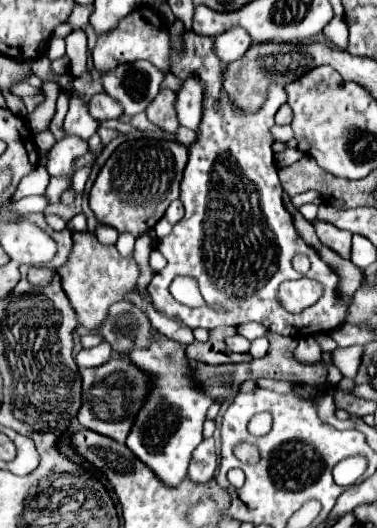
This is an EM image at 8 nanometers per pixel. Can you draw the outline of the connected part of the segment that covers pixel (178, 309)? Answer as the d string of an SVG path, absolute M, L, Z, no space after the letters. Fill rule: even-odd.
M185 31L183 43L191 43L193 53L179 53L171 47L171 73L179 81L187 81L191 75L199 77L205 97L197 139L189 145L189 161L181 181L185 217L173 227L171 235L157 241L157 249L167 259L167 267L149 283L155 309L165 317L183 323L191 331L197 327L207 331L221 325L235 327L249 321L263 323L265 329L295 339L333 331L347 321L351 301L341 301L339 275L321 261L317 251L309 247L293 227L293 217L283 207L283 189L277 177L275 153L271 149L275 141L271 135L271 127L275 125L273 117L287 101L285 89L281 85L269 85L269 95L263 107L255 113L243 113L229 101L229 95L223 89L221 77L225 65L213 53L213 37ZM297 253L309 255L311 269L303 277L323 283L325 295L303 313L291 315L279 301L279 285L301 277L291 265L291 259ZM177 275L191 277L199 283L205 305L191 309L169 293L169 285ZM211 303L225 303L229 307L227 315L217 315L209 309Z

